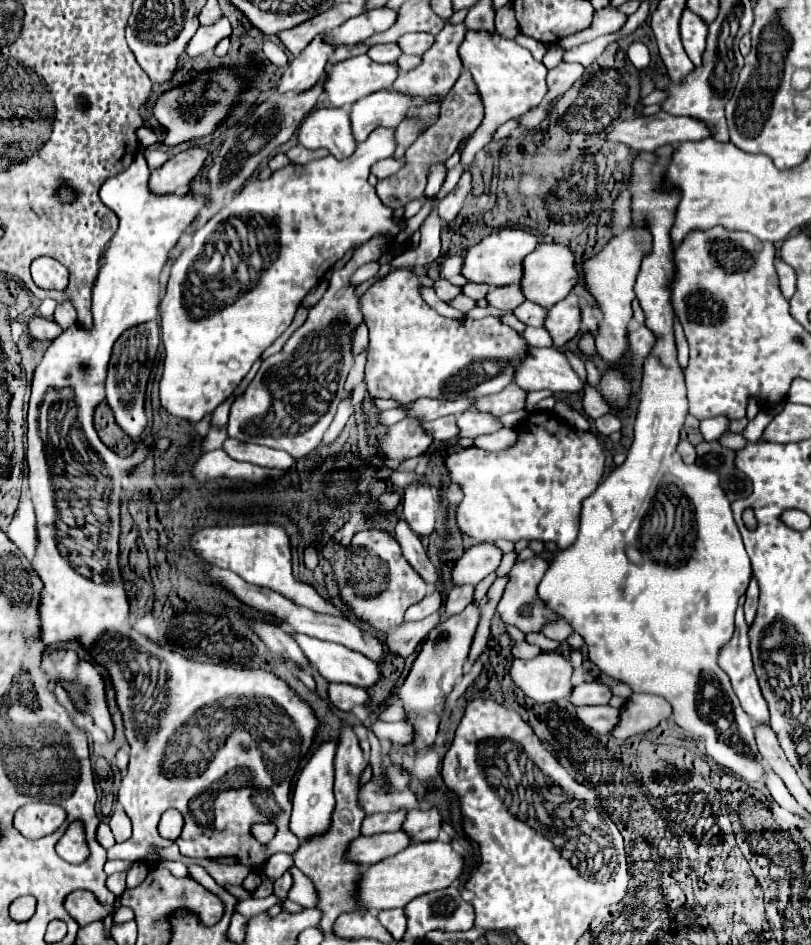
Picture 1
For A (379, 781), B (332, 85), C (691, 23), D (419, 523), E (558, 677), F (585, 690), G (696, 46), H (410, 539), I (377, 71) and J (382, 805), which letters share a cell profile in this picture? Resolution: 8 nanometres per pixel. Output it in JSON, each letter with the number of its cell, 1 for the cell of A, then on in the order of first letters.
{"A":1,"B":2,"C":3,"D":4,"E":5,"F":6,"G":3,"H":7,"I":2,"J":1}

